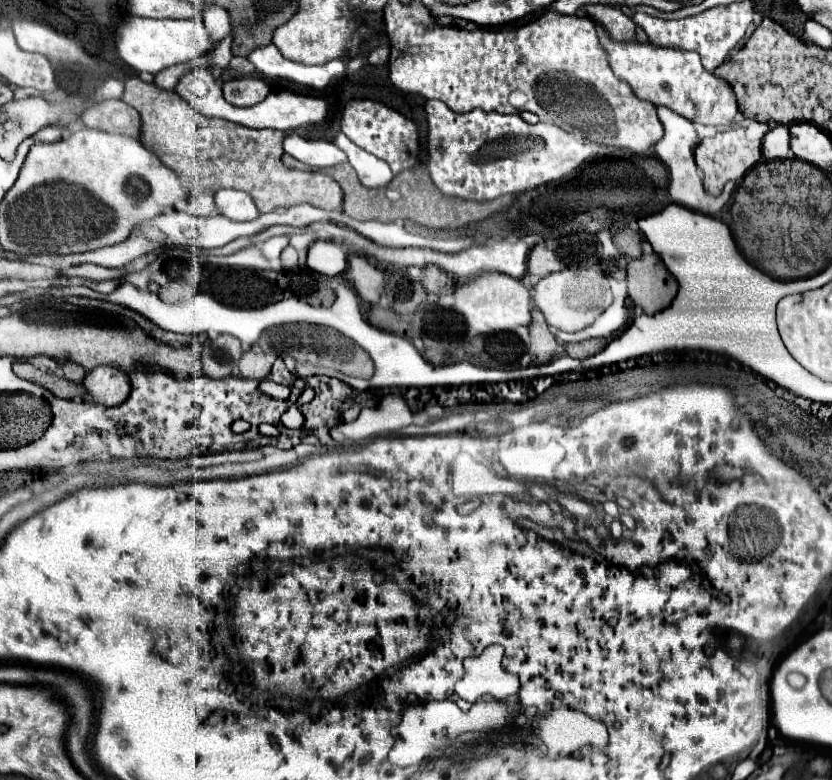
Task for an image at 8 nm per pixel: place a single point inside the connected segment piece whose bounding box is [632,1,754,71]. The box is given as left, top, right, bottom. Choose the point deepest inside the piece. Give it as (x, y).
(712, 34)

